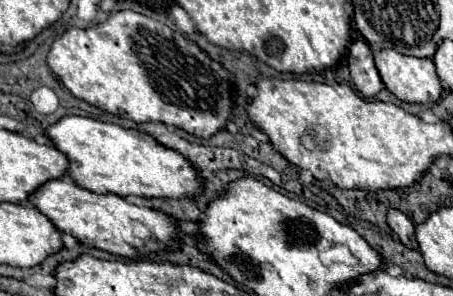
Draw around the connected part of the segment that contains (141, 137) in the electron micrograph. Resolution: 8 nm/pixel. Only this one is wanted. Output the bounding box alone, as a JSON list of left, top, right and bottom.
[47,116,203,198]

